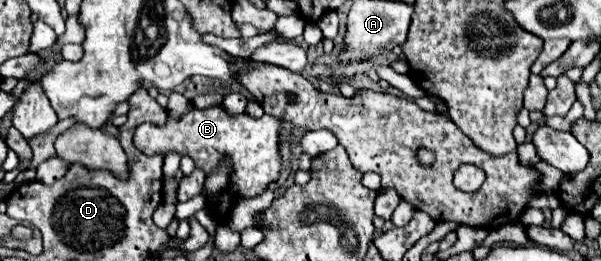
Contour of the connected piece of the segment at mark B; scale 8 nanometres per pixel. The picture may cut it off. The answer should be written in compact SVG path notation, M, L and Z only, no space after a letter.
M224 105L208 107L208 109L190 109L180 119L168 117L164 125L142 123L136 127L134 145L144 155L162 155L178 153L188 155L198 169L210 175L226 157L230 157L230 179L228 185L214 197L206 199L206 211L214 219L226 219L240 197L256 197L268 189L270 183L278 181L282 169L280 157L280 125L282 119L272 115L250 117L246 113L230 115Z

